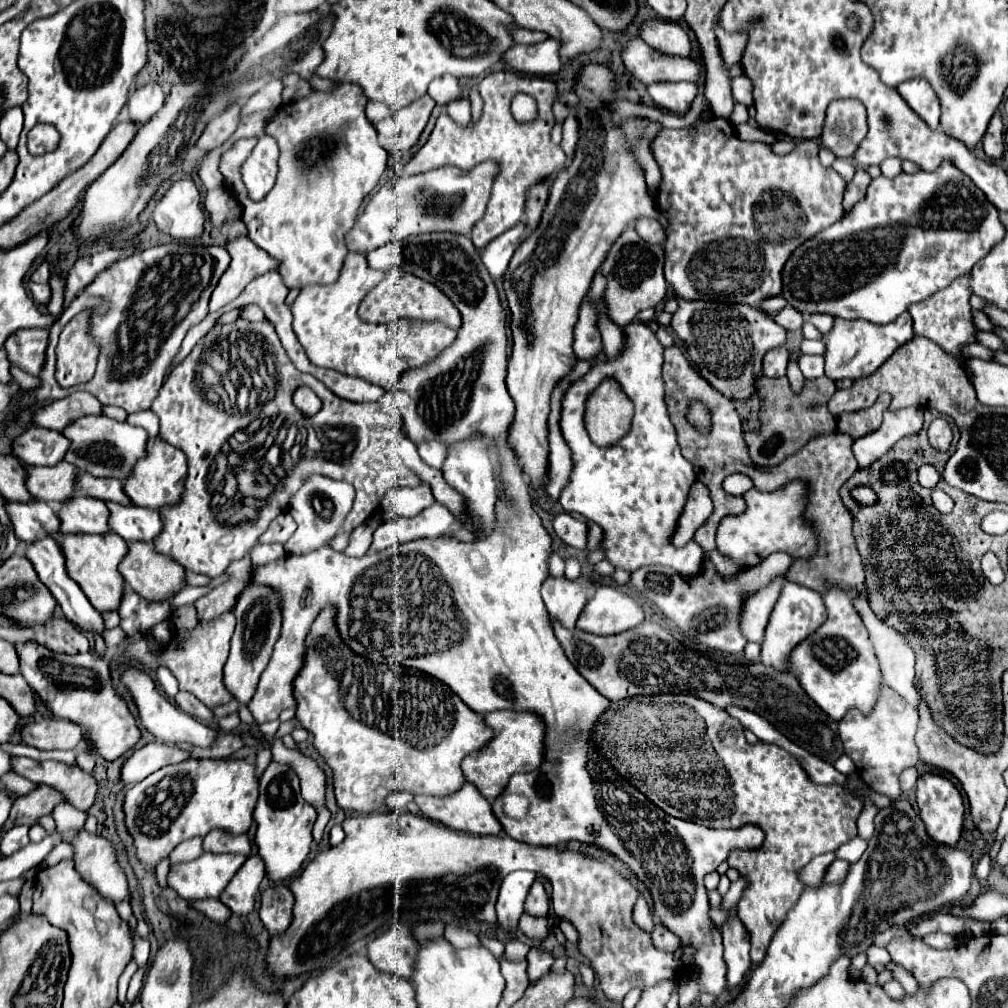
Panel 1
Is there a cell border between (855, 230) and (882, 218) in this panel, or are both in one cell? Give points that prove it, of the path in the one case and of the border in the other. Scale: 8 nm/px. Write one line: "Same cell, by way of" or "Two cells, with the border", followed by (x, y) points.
Same cell, by way of (867, 222)

